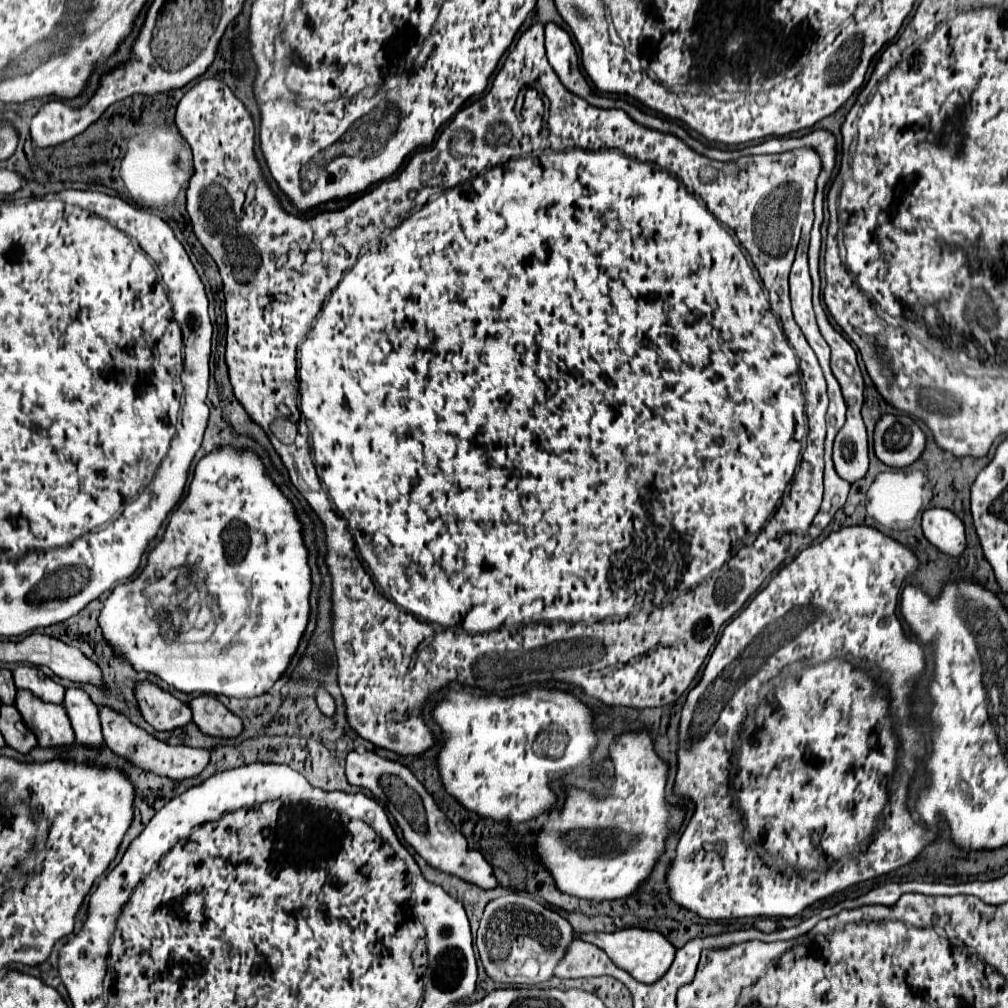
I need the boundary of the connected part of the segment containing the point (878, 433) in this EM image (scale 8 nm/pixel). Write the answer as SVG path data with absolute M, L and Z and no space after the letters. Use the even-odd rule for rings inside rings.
M884 414L874 428L874 452L892 468L910 466L926 448L926 432L908 414Z

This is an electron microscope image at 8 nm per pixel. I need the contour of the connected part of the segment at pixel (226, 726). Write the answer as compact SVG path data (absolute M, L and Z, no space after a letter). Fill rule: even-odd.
M198 696L190 702L194 724L208 736L218 738L236 738L242 734L242 718L232 714L218 698Z

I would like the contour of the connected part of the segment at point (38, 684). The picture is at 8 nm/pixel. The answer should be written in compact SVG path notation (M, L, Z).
M18 666L14 670L14 682L16 682L16 686L20 690L32 692L42 702L64 704L64 692L66 692L66 688L60 686L60 684L56 684L50 676L46 676L36 666Z

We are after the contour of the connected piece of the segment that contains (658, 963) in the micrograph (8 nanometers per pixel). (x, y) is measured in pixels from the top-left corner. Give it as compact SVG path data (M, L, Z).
M622 928L618 932L610 932L610 934L600 934L600 932L592 932L592 934L576 934L576 938L580 940L588 940L596 946L600 946L616 966L624 968L632 978L636 978L642 984L654 984L656 980L660 980L668 968L674 962L676 956L676 948L672 946L672 942L656 932L656 930L646 930L646 928Z

